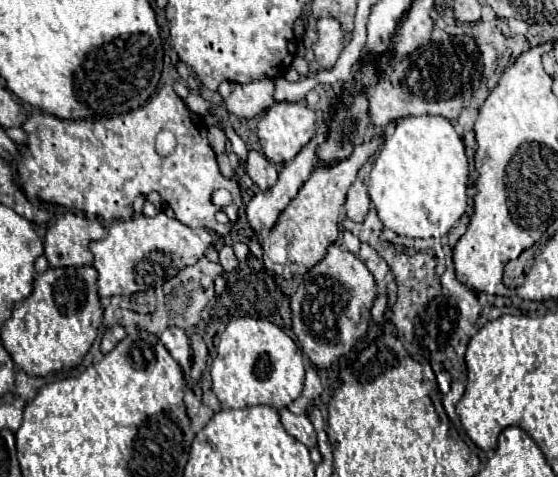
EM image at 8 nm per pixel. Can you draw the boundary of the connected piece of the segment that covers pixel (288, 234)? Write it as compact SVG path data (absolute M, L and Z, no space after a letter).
M377 135L371 141L363 141L353 147L353 153L341 161L329 163L329 167L317 167L305 185L299 189L297 197L283 209L277 223L269 231L267 239L263 239L263 261L265 267L279 277L291 279L293 275L307 273L313 265L317 265L325 255L327 247L337 241L339 235L339 219L345 203L345 195L349 185L355 181L359 169L367 163L367 159L381 147L385 135Z

